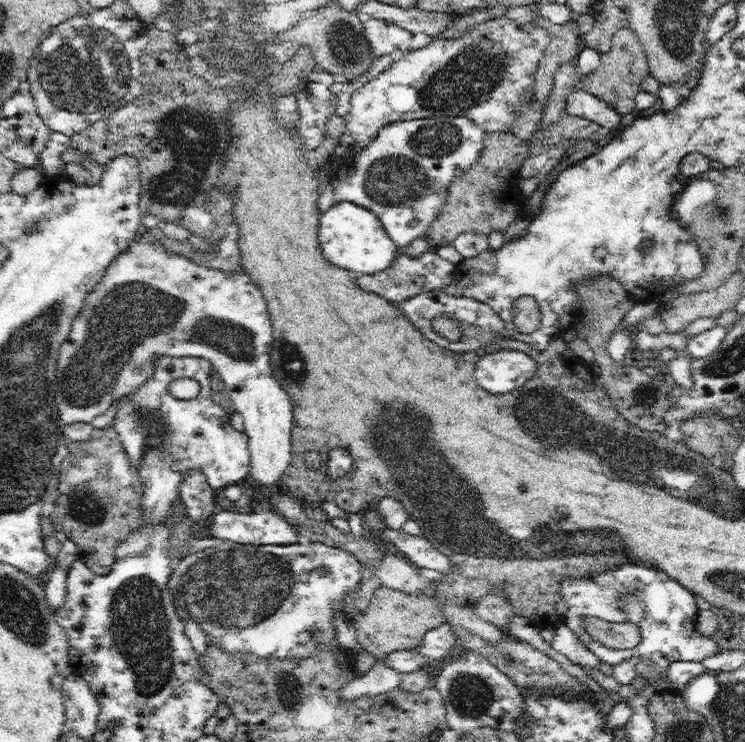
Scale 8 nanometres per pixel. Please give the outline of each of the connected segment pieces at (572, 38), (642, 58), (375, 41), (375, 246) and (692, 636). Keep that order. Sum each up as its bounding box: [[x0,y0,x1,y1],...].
[[532,17,582,106],[576,27,649,116],[363,18,413,58],[318,202,398,275],[561,564,722,680]]

